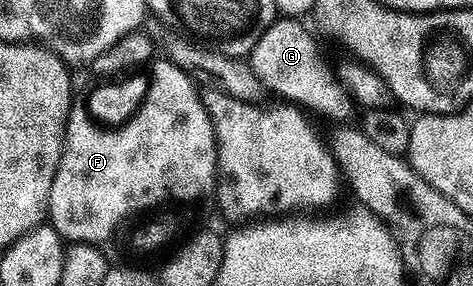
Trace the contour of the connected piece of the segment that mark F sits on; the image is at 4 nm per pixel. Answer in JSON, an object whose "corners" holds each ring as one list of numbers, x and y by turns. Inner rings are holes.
{"corners":[[164,58,152,61,148,83,143,106,117,128,102,127,80,109,69,109,65,142,55,170,55,182,51,182,47,213,48,223,61,235,62,241,108,245,113,224,117,224,129,208,153,204,153,200,161,200,161,196,189,196,193,188,212,188,209,180,217,180,217,139,198,85,187,73,179,70,179,66]]}

